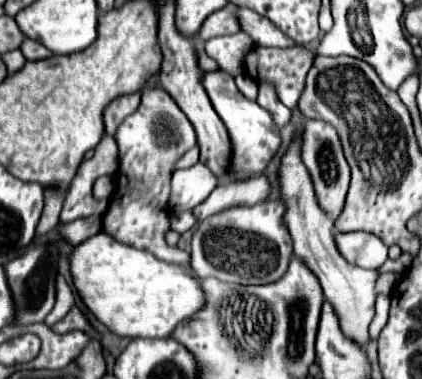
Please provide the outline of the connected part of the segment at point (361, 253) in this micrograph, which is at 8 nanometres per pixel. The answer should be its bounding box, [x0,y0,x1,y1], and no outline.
[336,232,388,268]

